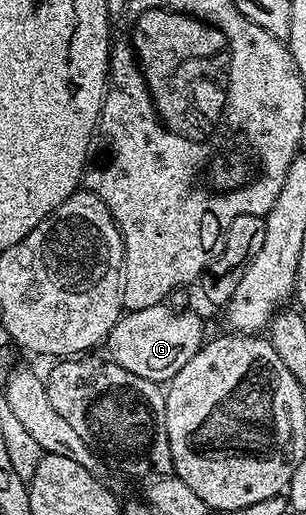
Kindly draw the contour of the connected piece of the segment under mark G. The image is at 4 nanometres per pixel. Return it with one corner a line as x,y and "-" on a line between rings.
161,304
129,310
121,316
108,333
106,354
119,366
126,368
126,372
134,372
134,376
167,384
180,371
182,364
200,351
205,341
206,333
198,315
188,310
172,311
168,304

